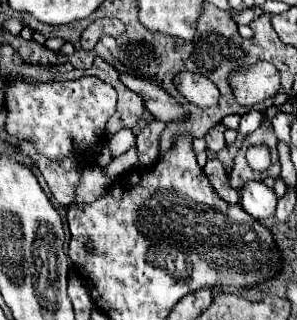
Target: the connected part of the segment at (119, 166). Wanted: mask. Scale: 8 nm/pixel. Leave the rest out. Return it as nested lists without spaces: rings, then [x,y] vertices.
[[[132,147],[128,153],[124,153],[120,157],[114,157],[112,163],[108,167],[104,167],[102,171],[104,171],[106,177],[120,177],[120,175],[132,171],[138,165],[140,163],[138,163],[138,155],[136,155],[136,147]]]

